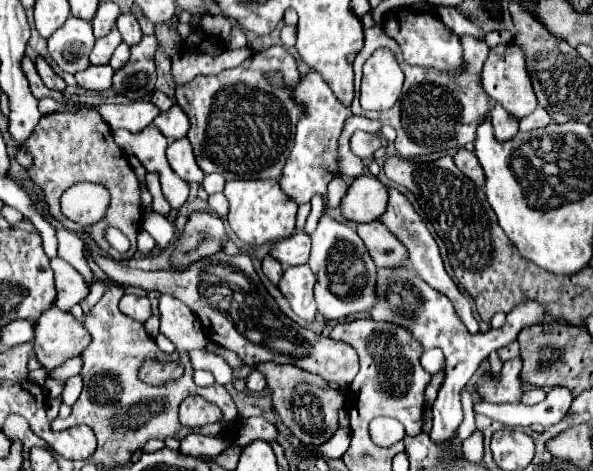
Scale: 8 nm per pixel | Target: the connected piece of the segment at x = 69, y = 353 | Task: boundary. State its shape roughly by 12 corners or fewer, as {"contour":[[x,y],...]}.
{"contour":[[49,306],[35,322],[33,354],[49,372],[91,336]]}

